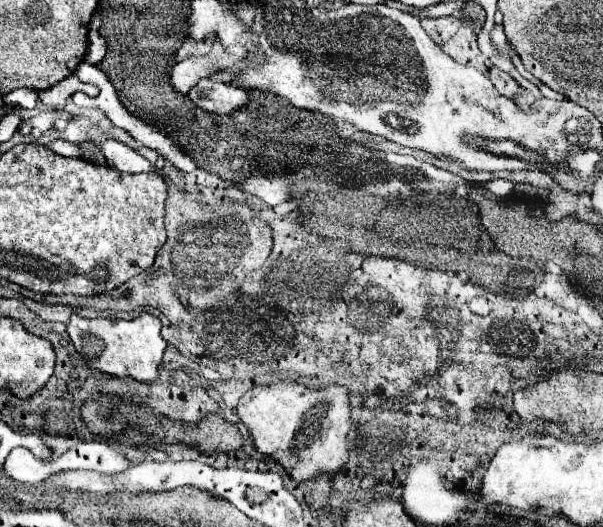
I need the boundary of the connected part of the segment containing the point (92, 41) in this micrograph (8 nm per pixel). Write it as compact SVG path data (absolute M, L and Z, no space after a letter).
M91 31L89 33L89 45L87 45L87 55L85 55L85 61L89 65L99 65L103 61L107 53L107 41L101 33L97 31Z

